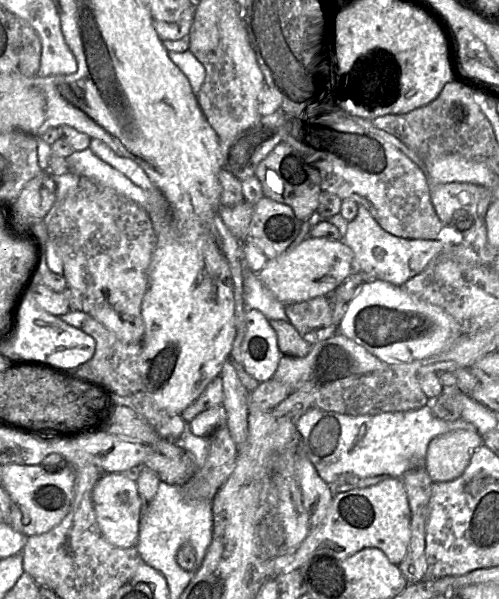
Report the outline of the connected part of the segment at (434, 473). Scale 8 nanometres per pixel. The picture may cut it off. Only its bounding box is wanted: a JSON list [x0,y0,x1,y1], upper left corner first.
[425,430,482,482]

